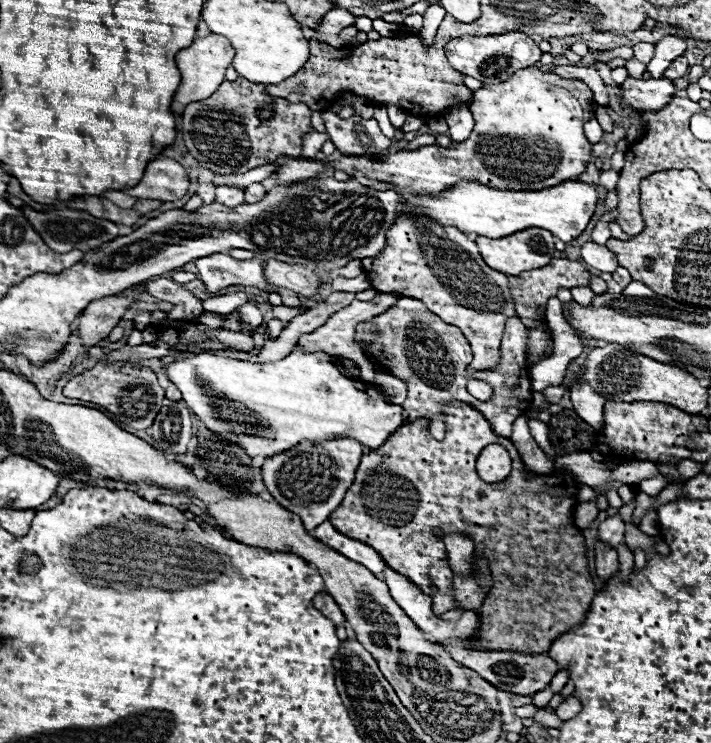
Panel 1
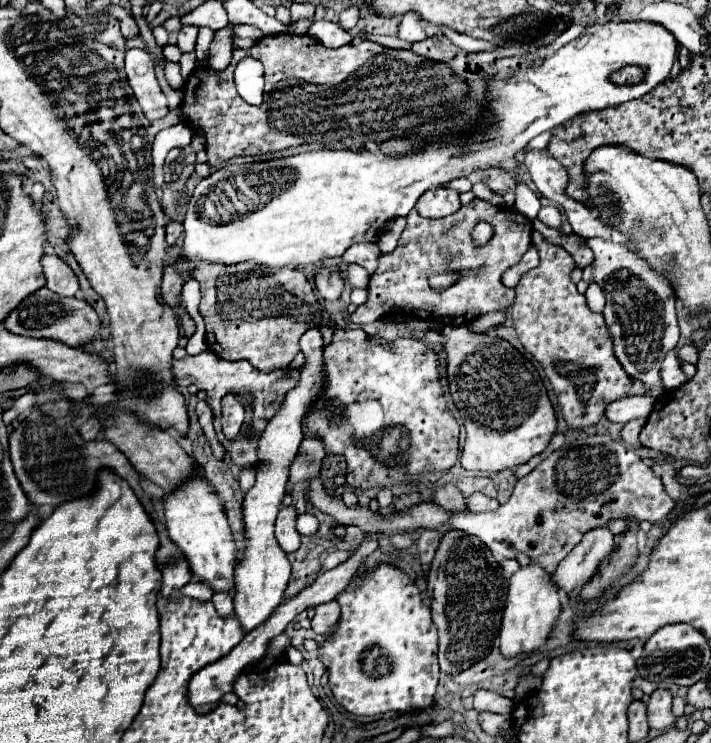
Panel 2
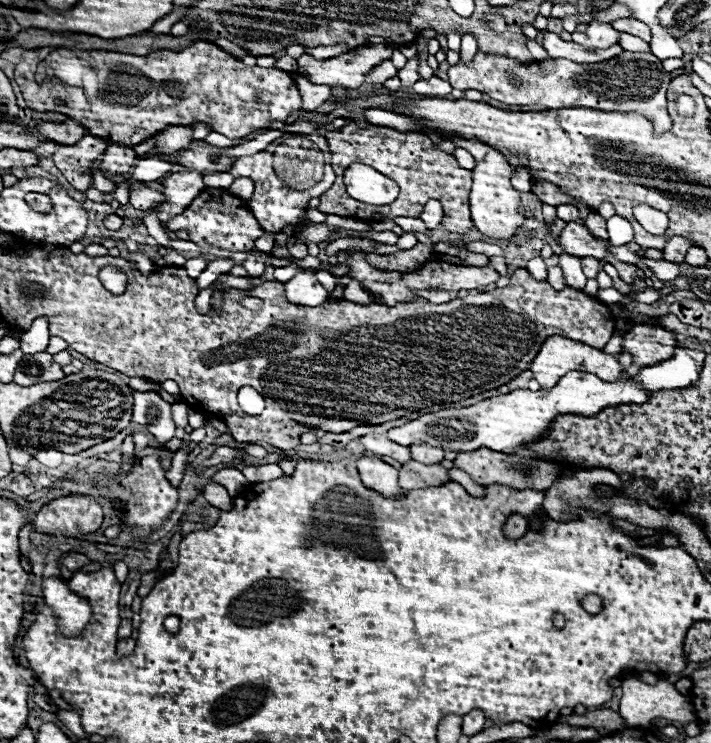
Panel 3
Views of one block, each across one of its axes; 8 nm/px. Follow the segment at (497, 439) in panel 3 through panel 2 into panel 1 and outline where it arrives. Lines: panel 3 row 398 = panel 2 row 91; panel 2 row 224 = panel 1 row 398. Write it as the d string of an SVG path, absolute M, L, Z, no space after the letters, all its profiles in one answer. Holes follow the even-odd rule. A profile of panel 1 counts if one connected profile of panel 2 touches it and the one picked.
M294 350L290 356L278 362L248 362L234 360L222 354L200 352L194 358L176 360L164 370L170 382L182 392L182 398L186 400L188 408L206 424L206 428L210 428L222 438L232 436L232 442L240 444L252 458L274 456L276 452L284 452L296 446L300 440L330 438L354 438L374 450L384 444L386 439L402 426L404 420L402 406L388 404L384 396L378 394L368 382L350 380L342 376L334 366L332 356L328 356L326 352L306 354L302 350ZM216 396L224 396L224 400L236 400L236 404L240 404L240 412L248 412L248 416L252 416L252 432L236 432L236 428L232 428L232 420L220 420L220 416L216 416L216 404L212 404Z

